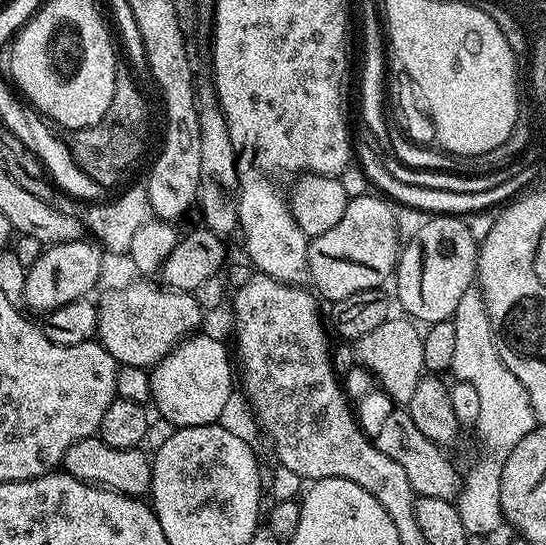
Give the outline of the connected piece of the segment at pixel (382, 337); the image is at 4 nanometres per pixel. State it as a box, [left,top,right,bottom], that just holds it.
[356,316,424,406]

